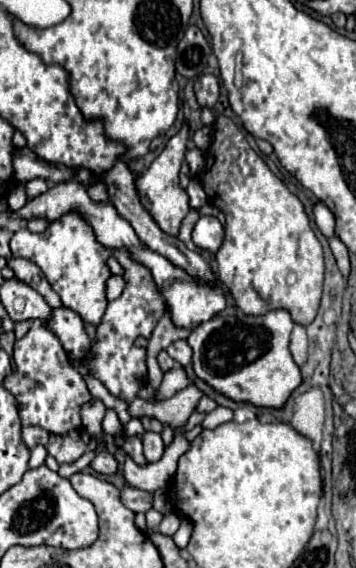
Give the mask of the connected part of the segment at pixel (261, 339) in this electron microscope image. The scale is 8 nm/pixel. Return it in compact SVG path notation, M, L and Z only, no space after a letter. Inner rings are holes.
M275 309L265 315L233 315L233 317L223 317L217 315L201 325L197 325L191 335L187 337L187 343L193 349L193 369L195 373L209 383L215 391L223 393L225 397L233 401L247 401L257 407L283 407L293 393L301 385L301 375L299 367L295 365L291 353L289 353L289 335L293 329L291 315L285 309Z

